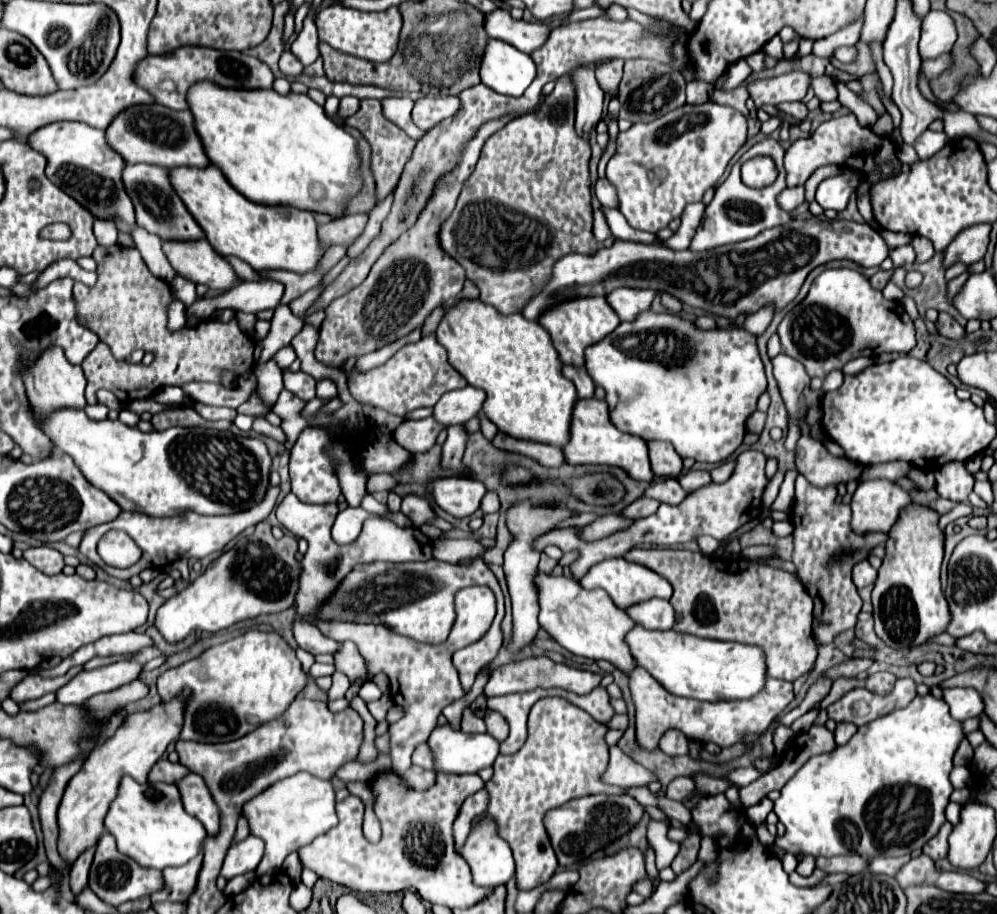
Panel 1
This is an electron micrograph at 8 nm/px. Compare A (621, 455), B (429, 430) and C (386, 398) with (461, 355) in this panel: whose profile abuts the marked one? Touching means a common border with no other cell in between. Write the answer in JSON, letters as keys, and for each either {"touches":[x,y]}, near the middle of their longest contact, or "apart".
{"A":{"touches":[572,424]},"B":"apart","C":{"touches":[449,360]}}

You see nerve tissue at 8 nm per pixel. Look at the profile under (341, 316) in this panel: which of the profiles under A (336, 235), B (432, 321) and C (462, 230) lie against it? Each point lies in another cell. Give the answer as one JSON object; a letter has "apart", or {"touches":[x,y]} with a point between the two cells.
{"A":"apart","B":{"touches":[430,313]},"C":{"touches":[458,197]}}

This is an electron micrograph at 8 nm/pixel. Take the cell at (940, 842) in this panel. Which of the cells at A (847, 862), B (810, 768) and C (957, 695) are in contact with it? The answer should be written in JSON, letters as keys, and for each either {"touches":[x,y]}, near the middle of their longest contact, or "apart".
{"A":"apart","B":{"touches":[934,835]},"C":"apart"}

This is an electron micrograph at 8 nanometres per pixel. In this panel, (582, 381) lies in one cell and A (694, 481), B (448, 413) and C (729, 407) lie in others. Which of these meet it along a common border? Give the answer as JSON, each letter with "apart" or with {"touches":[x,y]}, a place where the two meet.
{"A":"apart","B":"apart","C":{"touches":[590,375]}}

